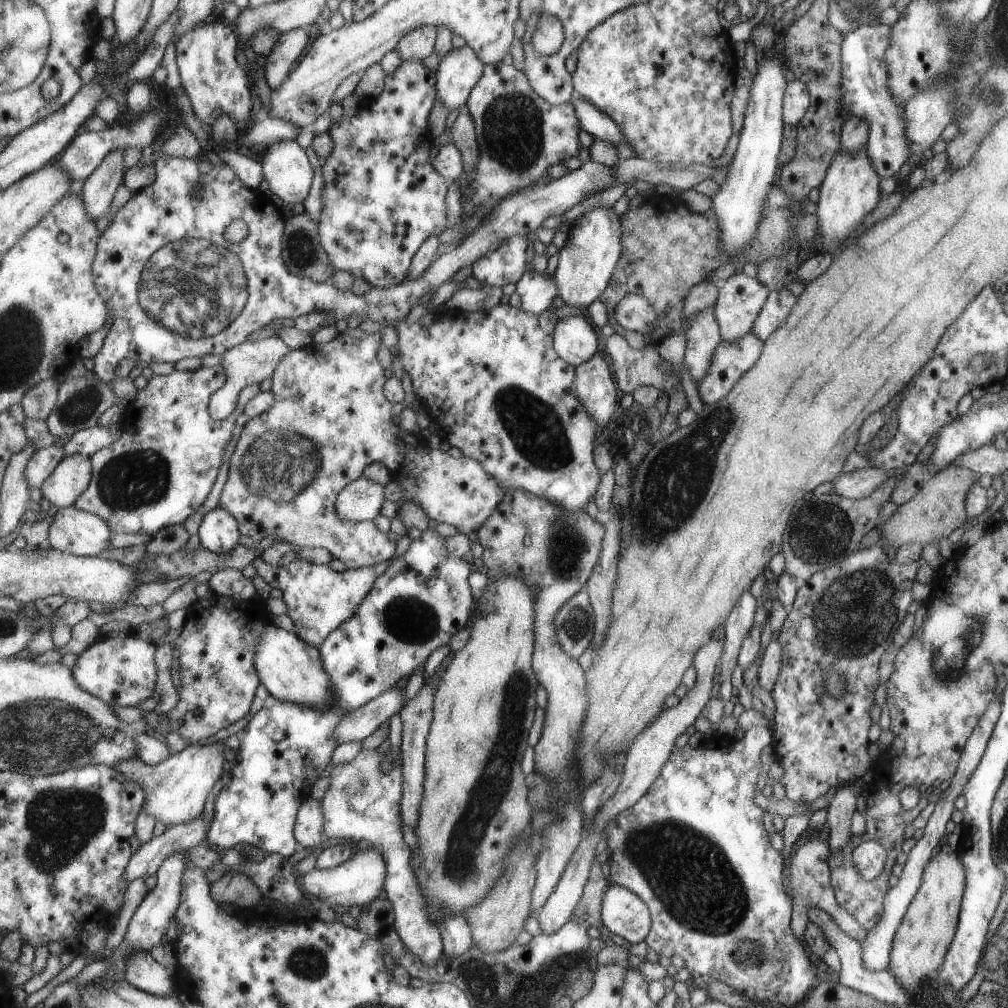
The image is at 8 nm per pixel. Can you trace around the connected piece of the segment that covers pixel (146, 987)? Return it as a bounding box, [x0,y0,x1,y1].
[126,951,175,997]

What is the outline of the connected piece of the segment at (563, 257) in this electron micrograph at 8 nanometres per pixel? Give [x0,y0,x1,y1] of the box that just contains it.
[554,205,622,307]

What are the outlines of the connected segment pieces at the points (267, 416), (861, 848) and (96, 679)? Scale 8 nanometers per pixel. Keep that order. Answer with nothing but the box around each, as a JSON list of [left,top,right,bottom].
[[219,328,505,569],[852,839,886,880],[74,634,157,707]]

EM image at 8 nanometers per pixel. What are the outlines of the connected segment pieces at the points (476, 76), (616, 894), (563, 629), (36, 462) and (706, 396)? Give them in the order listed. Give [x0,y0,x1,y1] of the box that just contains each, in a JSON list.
[[438,45,484,112],[602,884,650,944],[555,589,596,658],[26,442,66,488],[696,330,765,405]]

